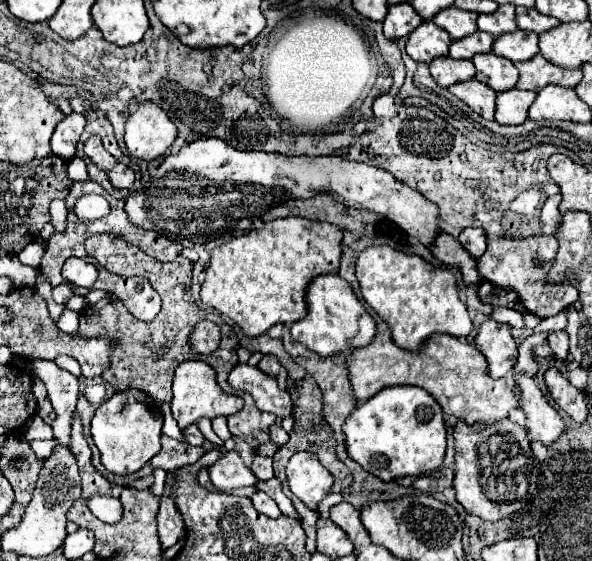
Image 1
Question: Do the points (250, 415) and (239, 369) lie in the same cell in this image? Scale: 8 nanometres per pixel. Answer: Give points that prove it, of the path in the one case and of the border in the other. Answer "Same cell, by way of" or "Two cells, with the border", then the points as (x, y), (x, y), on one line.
Two cells, with the border (236, 390), (247, 392), (252, 396), (256, 406), (262, 412), (269, 412), (277, 417)

